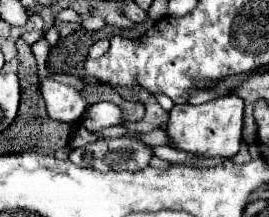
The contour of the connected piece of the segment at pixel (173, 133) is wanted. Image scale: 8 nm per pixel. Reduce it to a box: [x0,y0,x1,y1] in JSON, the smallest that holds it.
[167,93,243,159]

